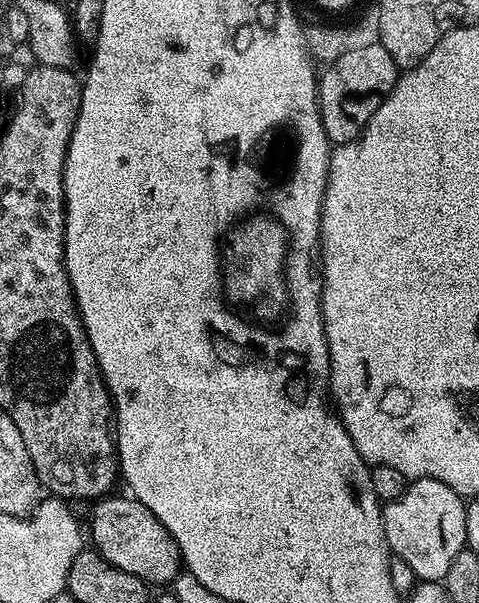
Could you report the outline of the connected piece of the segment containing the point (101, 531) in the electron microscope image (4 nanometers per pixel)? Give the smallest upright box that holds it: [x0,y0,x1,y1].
[91,495,182,585]

